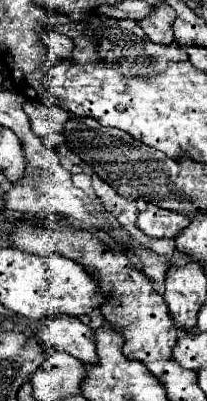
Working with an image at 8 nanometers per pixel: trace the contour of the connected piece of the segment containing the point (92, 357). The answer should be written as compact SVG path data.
M54 315L42 321L42 341L52 345L56 351L70 353L82 363L96 363L94 331L84 325L78 317Z

